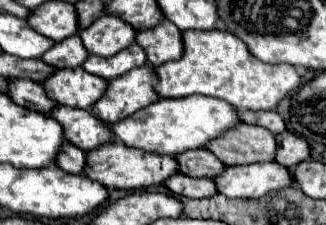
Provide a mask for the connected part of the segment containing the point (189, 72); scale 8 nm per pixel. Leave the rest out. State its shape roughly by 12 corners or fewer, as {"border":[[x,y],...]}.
{"border":[[226,30],[182,32],[156,66],[160,98],[206,94],[274,110],[302,86]]}

